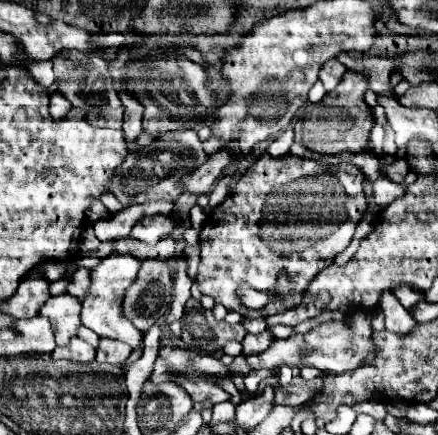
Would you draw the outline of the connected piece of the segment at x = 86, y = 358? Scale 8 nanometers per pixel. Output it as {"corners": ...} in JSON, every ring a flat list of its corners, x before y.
{"corners":[[73,337,67,347,55,347,51,355,55,360,65,359,75,363,89,363,95,359,95,349,89,343,81,341,79,337]]}

